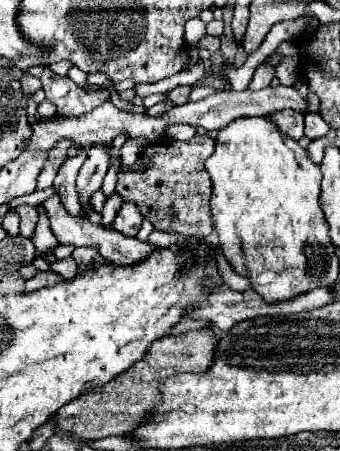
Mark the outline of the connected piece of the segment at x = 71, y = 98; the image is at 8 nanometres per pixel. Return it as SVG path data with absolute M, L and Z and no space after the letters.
M36 65L28 69L30 75L38 77L42 81L42 89L46 93L46 99L56 105L58 115L74 117L84 115L104 103L110 97L110 91L102 93L86 93L82 87L78 87L68 77L60 77L52 73L48 65Z

